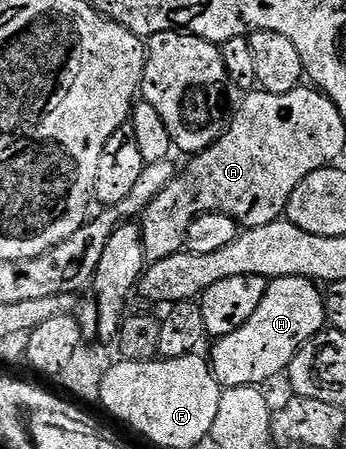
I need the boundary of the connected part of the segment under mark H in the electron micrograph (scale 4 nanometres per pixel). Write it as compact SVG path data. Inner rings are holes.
M282 277L273 279L268 284L265 296L251 314L250 319L240 328L226 336L217 338L212 344L212 355L210 354L210 366L214 377L220 382L221 388L236 386L264 385L267 379L275 375L283 376L294 357L315 337L319 331L326 327L326 295L313 280L302 277Z

